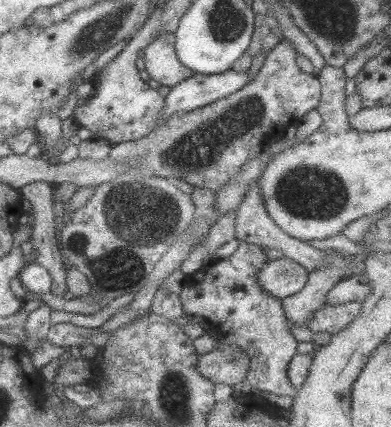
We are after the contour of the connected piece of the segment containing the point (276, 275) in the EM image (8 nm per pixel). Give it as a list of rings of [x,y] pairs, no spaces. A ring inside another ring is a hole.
[[[282,257],[269,260],[260,272],[260,283],[270,296],[284,299],[298,294],[309,282],[309,272],[298,261]]]

